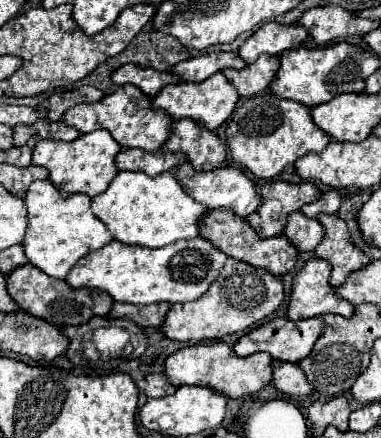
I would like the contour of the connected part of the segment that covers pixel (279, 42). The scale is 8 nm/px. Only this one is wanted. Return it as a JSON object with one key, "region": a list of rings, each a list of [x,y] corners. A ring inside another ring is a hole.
{"region":[[[267,22],[243,42],[243,46],[239,48],[239,56],[243,56],[247,64],[251,64],[261,54],[279,56],[285,50],[299,48],[305,40],[309,40],[309,32],[299,24],[285,26],[277,22]]]}

